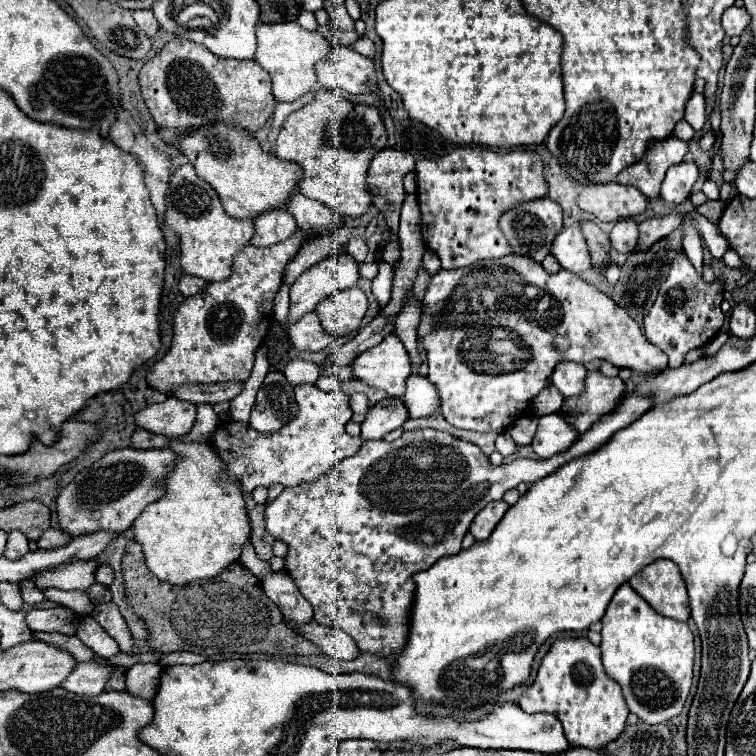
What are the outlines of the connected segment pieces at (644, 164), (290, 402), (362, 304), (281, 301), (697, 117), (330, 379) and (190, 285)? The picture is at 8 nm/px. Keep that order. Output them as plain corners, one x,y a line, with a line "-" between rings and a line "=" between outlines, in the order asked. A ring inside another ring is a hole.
675,136
647,146
641,160
619,172
619,182
639,188
647,198
659,196
659,184
671,164
679,164
687,154
687,144
=
269,372
257,392
249,424
259,432
275,432
297,414
293,386
283,372
=
359,288
339,290
331,296
327,296
317,308
315,308
321,326
331,336
349,336
359,330
361,320
367,312
367,298
=
283,284
275,296
275,306
273,306
273,316
277,322
285,322
289,314
289,286
=
693,92
691,98
687,100
687,106
685,106
685,120
699,132
703,126
705,126
705,120
707,120
707,114
705,114
705,98
699,94
699,92
=
319,376
315,386
323,392
341,392
341,382
335,376
=
183,274
181,276
181,280
179,280
179,292
183,294
183,296
193,296
193,294
197,294
197,292
201,292
203,288
205,288
205,280
201,282
201,278
197,278
197,276
189,276
189,274

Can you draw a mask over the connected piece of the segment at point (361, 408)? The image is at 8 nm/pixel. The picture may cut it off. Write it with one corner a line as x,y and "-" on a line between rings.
353,394
351,396
351,412
355,412
355,414
367,412
367,396
365,394

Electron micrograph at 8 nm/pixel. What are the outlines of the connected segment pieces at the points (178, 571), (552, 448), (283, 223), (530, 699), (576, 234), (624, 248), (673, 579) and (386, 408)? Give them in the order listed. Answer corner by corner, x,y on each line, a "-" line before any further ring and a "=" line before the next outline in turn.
169,440
167,448
175,452
177,462
161,482
165,494
143,510
131,530
143,546
147,568
151,568
159,580
183,586
201,578
213,578
223,572
227,564
235,562
241,546
249,542
251,526
245,500
237,486
219,486
213,480
223,464
209,444
=
547,414
539,420
531,448
539,458
549,458
551,454
563,452
563,448
567,448
567,444
571,444
577,434
579,432
571,428
571,424
567,424
559,414
=
271,208
255,218
255,234
251,244
255,246
271,246
297,230
295,218
285,208
=
559,638
543,658
533,686
525,690
519,708
529,714
549,712
563,724
565,738
571,746
599,750
613,742
625,728
627,704
621,688
611,680
601,664
601,650
587,638
=
577,226
563,228
551,244
551,254
559,266
571,274
581,274
591,268
591,256
585,244
585,238
=
619,220
609,234
611,246
619,252
631,252
637,246
637,224
633,220
=
659,558
631,576
629,584
655,612
681,622
689,618
687,588
675,562
=
383,398
369,412
361,424
361,436
365,440
379,440
387,432
401,428
409,420
407,406
401,398

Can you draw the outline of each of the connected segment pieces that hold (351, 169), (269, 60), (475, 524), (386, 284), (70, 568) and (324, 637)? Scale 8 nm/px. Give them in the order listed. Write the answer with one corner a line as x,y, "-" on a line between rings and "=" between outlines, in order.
319,88
315,90
313,102
285,120
275,144
275,154
281,160
297,162
303,168
303,178
297,184
297,190
303,196
309,196
343,216
359,216
371,204
365,172
373,156
383,150
385,144
385,126
375,106
353,104
327,88
=
283,22
283,24
257,24
257,52
255,62
269,72
273,82
273,96
281,102
293,102
307,94
317,84
315,76
315,62
321,60
329,50
331,44
319,32
307,32
297,22
=
497,500
487,504
471,522
471,534
475,536
475,540
485,540
489,538
489,534
495,530
495,526
499,524
499,520
503,518
503,514
509,510
509,506
505,504
505,500
=
387,262
379,264
379,274
373,280
373,296
379,304
379,310
383,310
391,302
391,290
393,290
393,270
=
79,562
79,564
67,564
61,568
53,568
51,572
39,572
39,576
33,578
37,588
59,588
59,590
87,590
95,582
95,562
=
309,622
309,624
301,624
297,632
333,658
353,660
357,656
357,646
351,640
351,636
347,636
345,632
339,632
337,628
327,628
317,622

